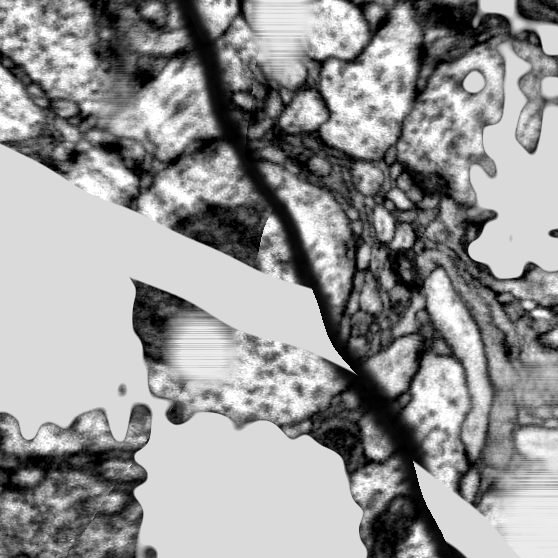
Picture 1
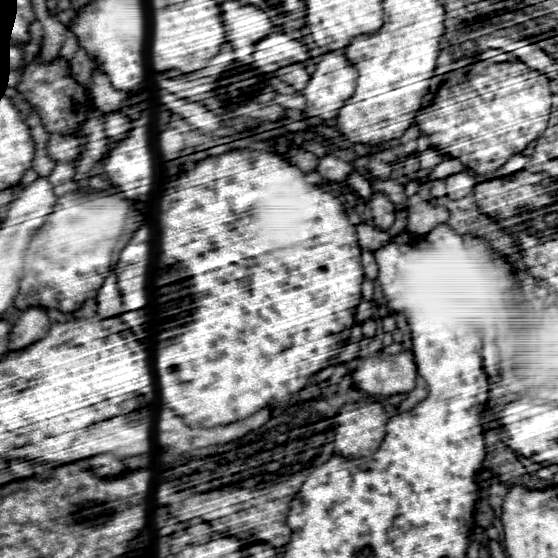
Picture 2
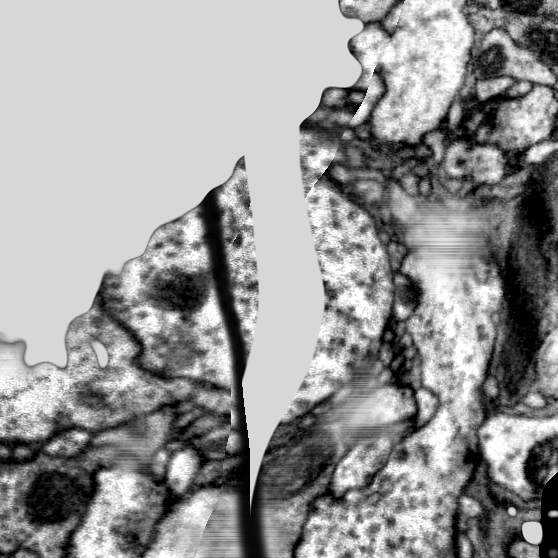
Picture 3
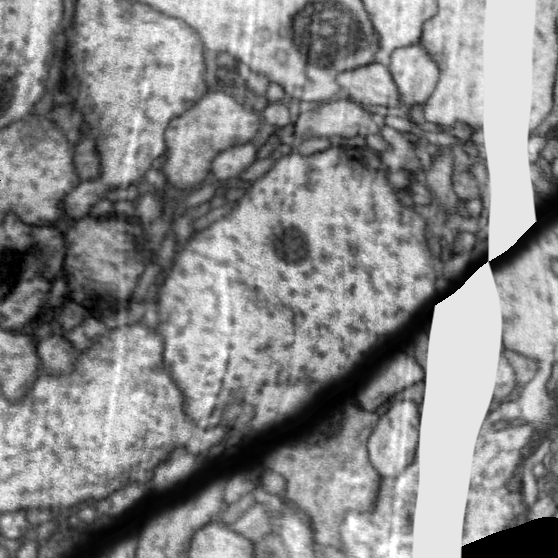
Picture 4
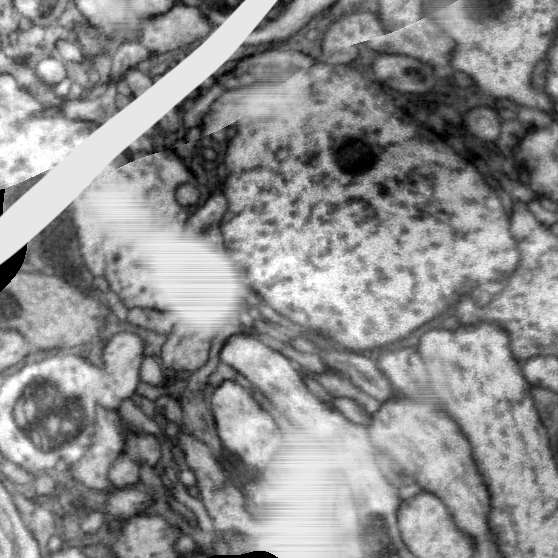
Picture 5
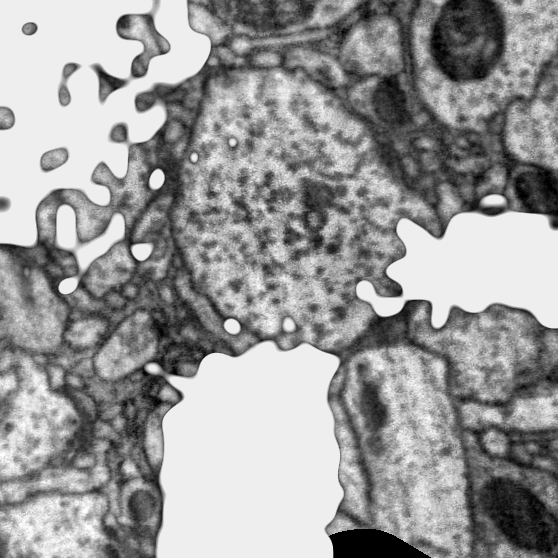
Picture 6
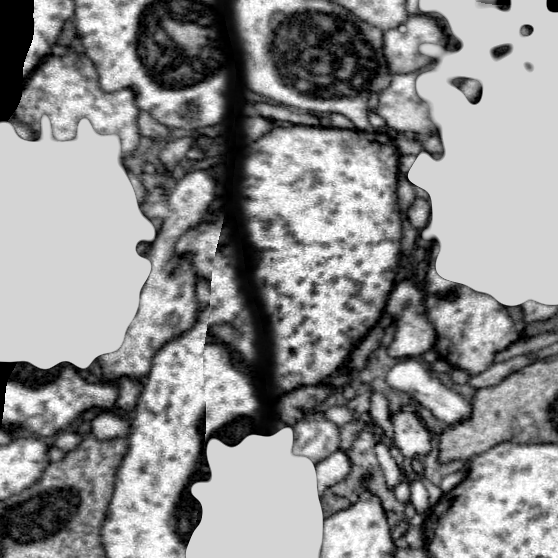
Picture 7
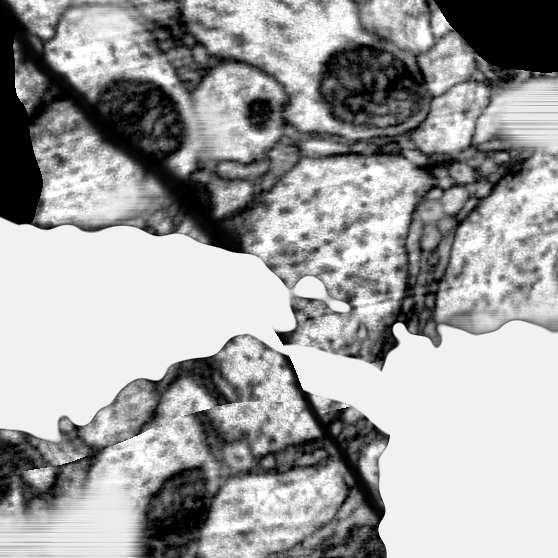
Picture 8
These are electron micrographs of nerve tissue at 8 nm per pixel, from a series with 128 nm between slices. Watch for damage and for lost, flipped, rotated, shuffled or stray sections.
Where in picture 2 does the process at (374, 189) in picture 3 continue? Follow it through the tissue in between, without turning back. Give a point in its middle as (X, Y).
(330, 168)

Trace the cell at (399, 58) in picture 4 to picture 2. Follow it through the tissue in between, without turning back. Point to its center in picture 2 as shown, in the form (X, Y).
(334, 79)

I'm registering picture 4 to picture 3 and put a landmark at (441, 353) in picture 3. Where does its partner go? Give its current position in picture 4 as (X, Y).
(517, 316)

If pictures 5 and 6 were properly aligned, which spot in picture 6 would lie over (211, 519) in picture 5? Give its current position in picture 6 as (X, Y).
(117, 506)

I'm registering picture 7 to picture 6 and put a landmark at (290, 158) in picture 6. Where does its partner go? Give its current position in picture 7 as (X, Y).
(279, 222)

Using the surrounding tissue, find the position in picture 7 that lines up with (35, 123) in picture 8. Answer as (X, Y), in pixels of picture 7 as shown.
(39, 63)

